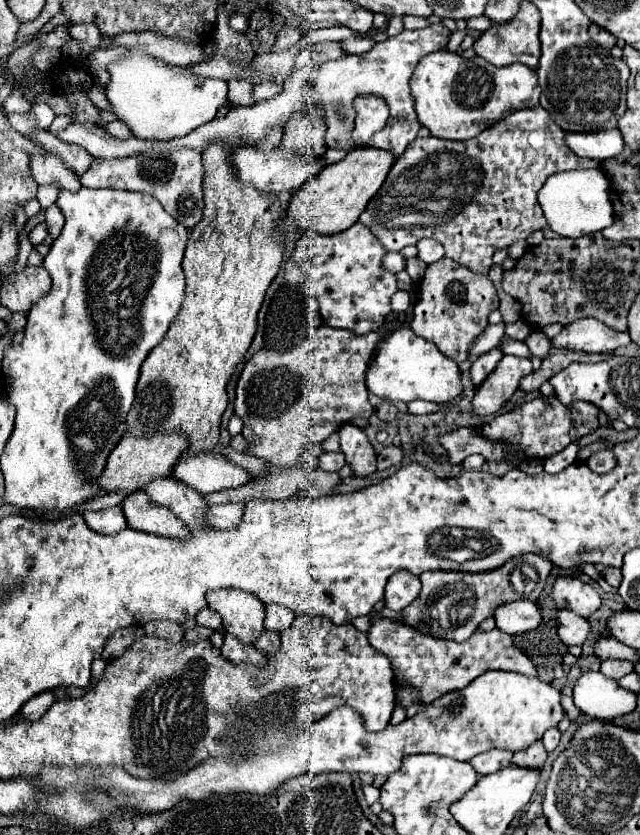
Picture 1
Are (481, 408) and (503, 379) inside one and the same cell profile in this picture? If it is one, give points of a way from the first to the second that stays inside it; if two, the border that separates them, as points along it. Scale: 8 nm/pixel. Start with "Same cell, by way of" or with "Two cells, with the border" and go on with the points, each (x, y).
Same cell, by way of (491, 392)

